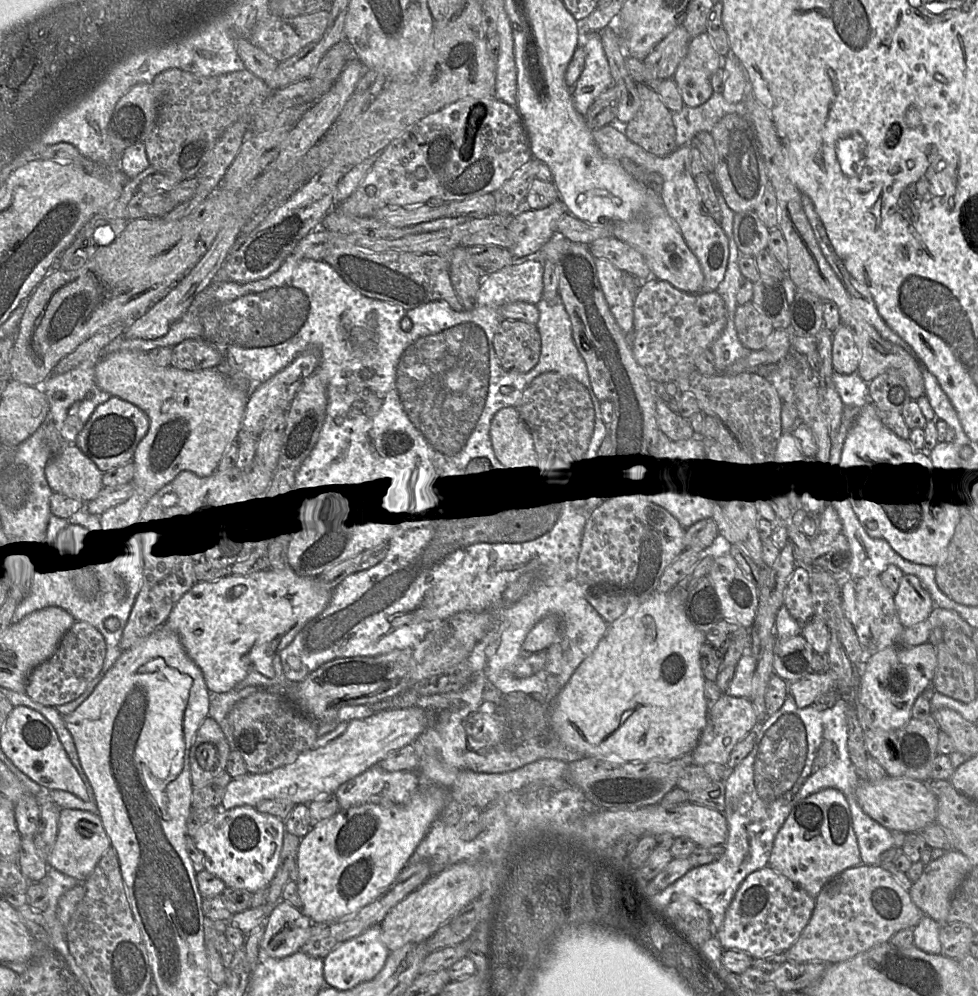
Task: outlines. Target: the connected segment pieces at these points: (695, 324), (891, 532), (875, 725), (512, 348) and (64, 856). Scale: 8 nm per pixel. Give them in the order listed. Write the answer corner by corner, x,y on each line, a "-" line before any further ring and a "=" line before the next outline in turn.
656,278
642,280
633,311
632,351
653,383
676,382
696,370
697,356
710,349
727,323
726,305
716,291
689,294
=
867,403
845,439
840,481
859,523
872,538
885,540
904,559
935,567
943,559
960,518
960,500
940,481
930,458
883,425
876,406
=
930,642
916,646
894,645
867,655
857,688
857,711
863,729
895,730
904,726
912,718
916,699
931,689
936,665
936,649
=
503,319
495,333
493,347
504,370
526,373
539,361
541,337
536,325
=
61,808
57,838
46,860
49,868
54,868
78,882
84,882
110,847
111,842
98,814

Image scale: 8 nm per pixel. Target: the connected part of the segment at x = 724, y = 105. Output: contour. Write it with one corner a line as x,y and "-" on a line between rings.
716,92
700,106
684,105
681,110
672,112
672,121
676,128
676,145
689,146
698,132
711,132
722,117
732,113
747,117
747,110
743,109
741,102
730,103
721,93

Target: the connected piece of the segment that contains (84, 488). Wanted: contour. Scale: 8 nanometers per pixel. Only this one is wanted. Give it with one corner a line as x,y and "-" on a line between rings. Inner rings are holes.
74,444
51,457
45,467
45,477
53,492
88,502
104,487
103,472

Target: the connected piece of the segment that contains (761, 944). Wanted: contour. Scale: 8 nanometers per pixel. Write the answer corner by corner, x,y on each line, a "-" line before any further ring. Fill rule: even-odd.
766,866
740,884
720,931
724,950
740,950
752,958
785,953
799,938
815,908
815,899
785,876

